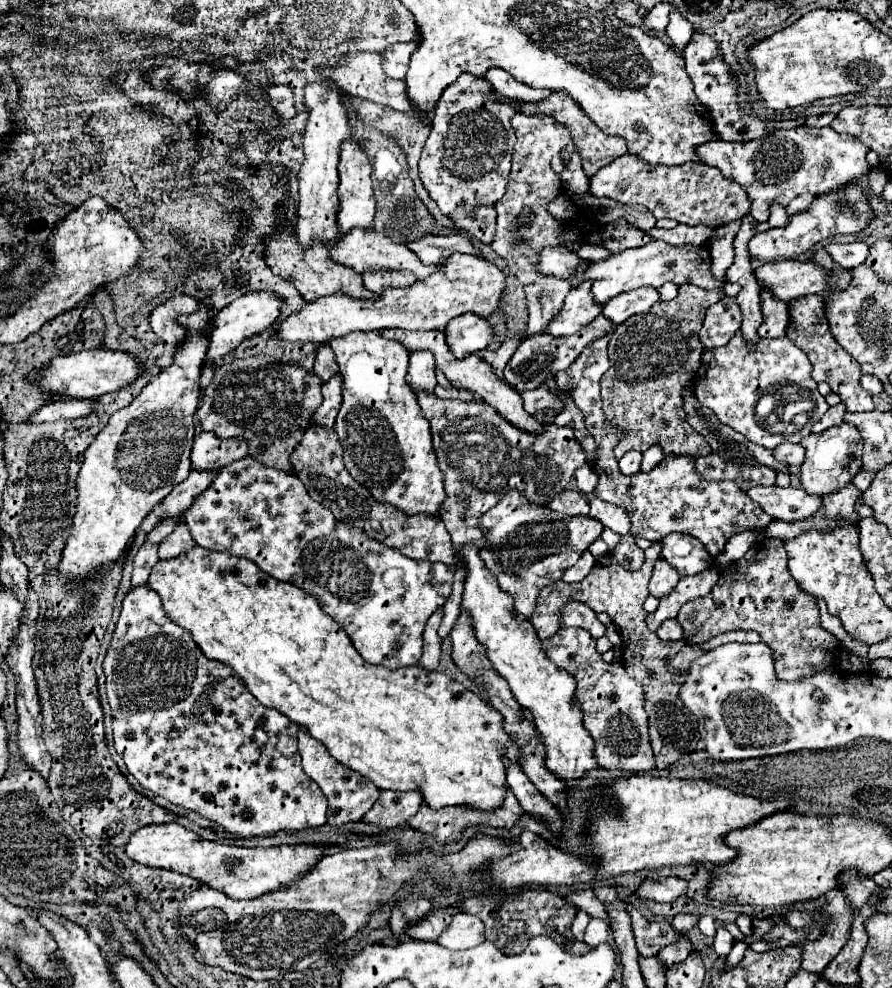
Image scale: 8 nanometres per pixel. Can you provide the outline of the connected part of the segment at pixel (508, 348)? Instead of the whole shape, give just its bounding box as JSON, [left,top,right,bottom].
[478,335,522,377]

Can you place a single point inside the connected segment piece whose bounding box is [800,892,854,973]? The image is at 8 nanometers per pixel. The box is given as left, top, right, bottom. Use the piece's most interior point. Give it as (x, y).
(817, 955)

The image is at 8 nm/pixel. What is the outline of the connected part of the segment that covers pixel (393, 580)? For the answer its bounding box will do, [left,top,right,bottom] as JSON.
[184,457,452,669]

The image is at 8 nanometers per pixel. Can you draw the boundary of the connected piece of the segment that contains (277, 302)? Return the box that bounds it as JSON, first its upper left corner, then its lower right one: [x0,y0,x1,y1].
[206,291,284,363]

